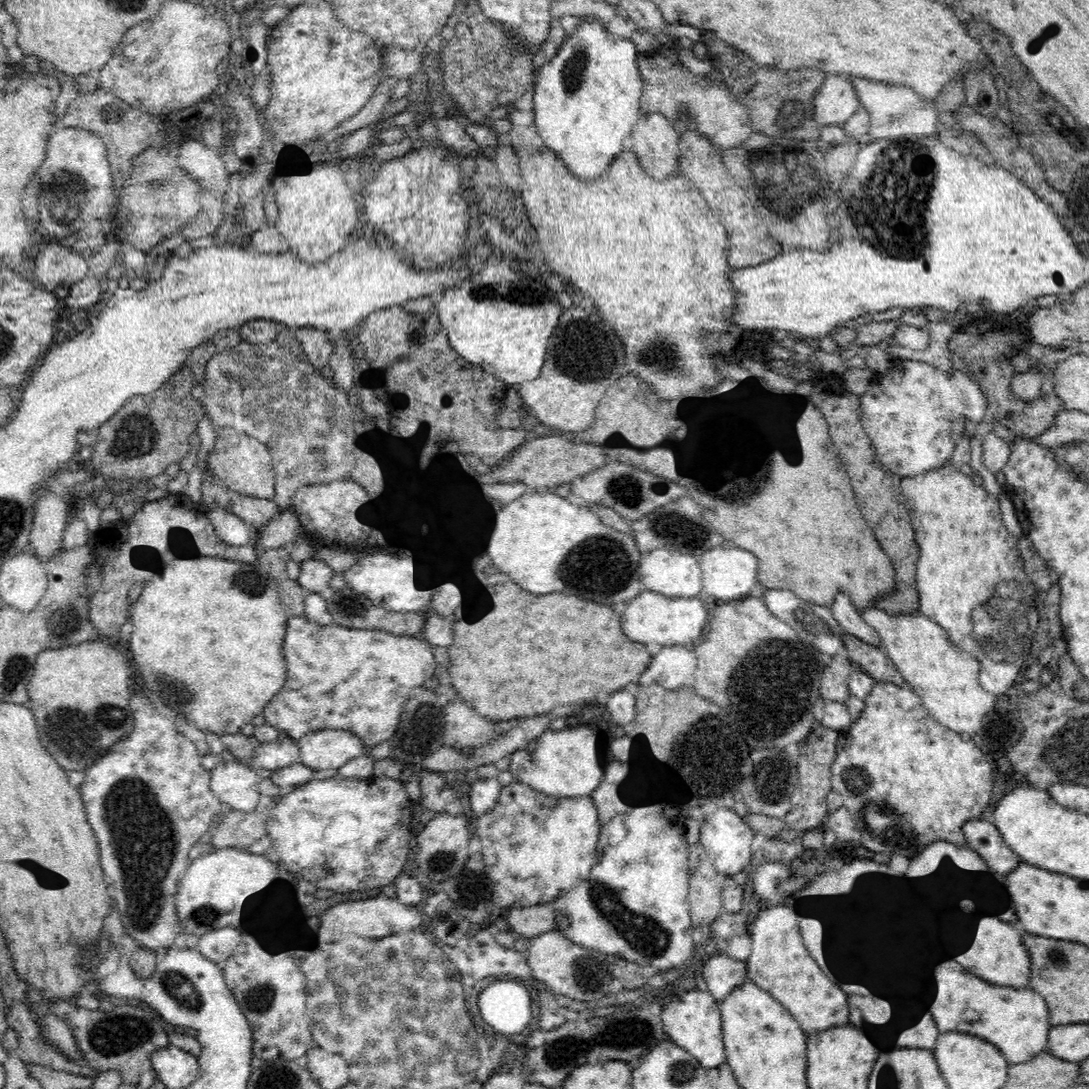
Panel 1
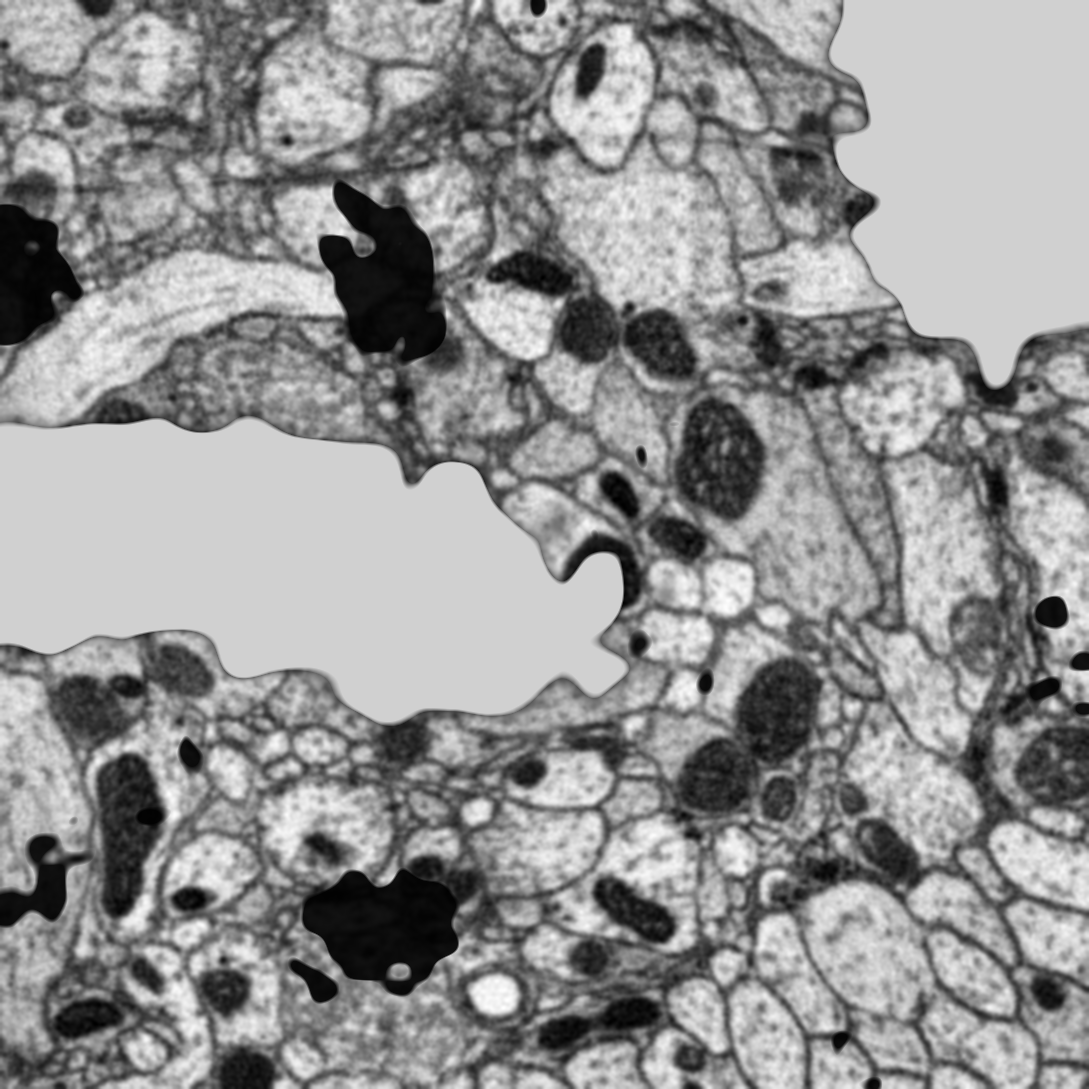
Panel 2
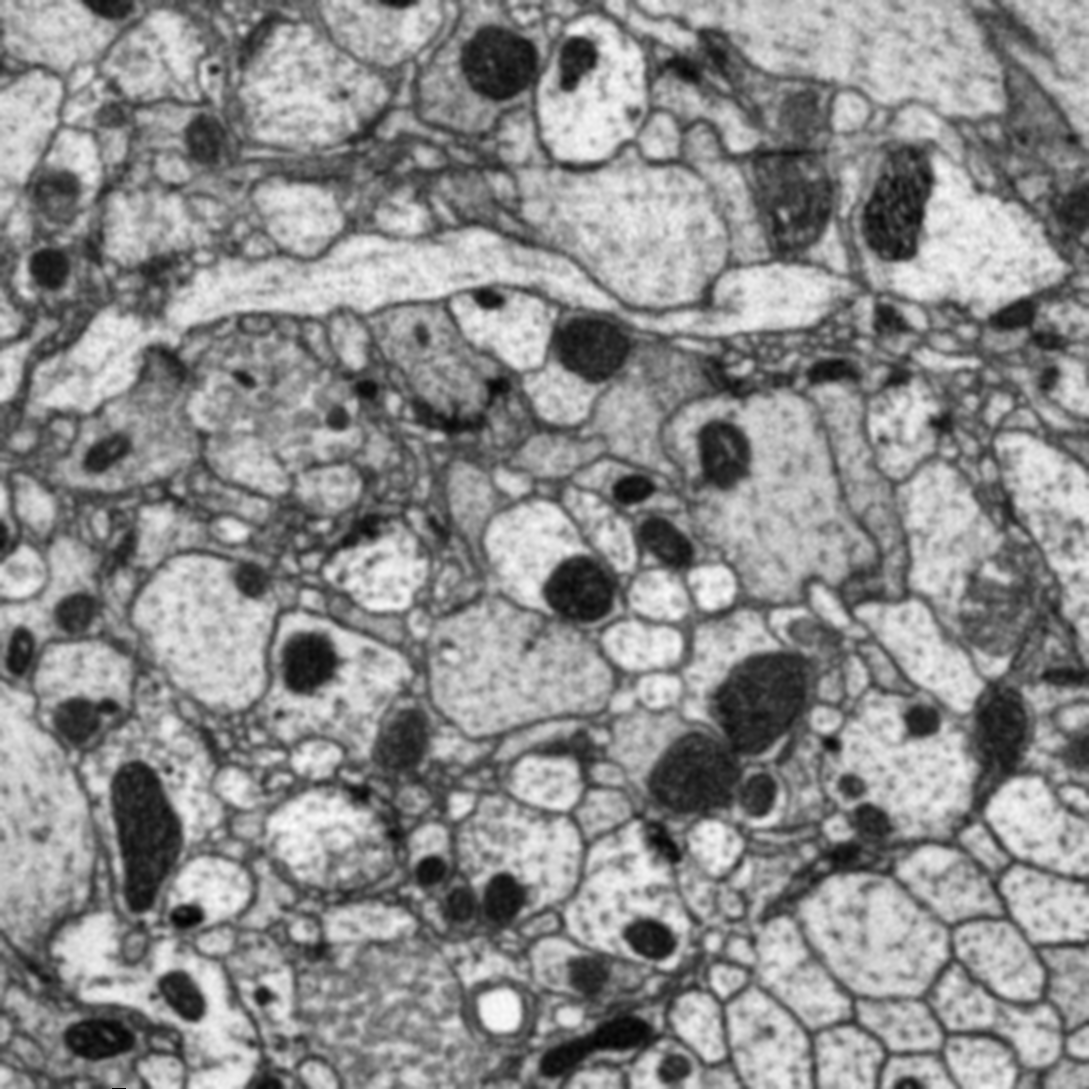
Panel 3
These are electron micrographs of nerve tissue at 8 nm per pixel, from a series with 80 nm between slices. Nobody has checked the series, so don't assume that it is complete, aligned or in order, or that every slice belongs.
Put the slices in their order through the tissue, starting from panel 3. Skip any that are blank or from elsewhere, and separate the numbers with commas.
3, 1, 2

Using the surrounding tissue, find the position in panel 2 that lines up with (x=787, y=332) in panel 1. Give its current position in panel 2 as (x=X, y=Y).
(x=775, y=317)

